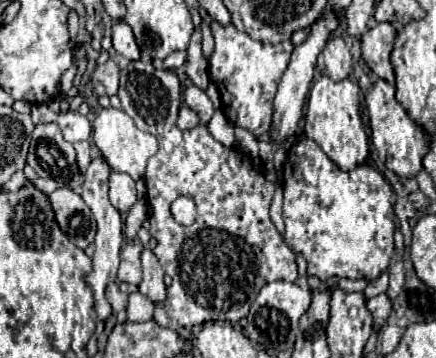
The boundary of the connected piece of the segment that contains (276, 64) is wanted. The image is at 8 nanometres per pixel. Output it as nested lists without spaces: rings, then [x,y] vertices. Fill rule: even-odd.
[[[215,21],[211,23],[211,31],[215,37],[215,51],[209,59],[209,77],[217,83],[225,117],[253,135],[267,133],[271,127],[273,97],[289,65],[293,43],[283,41],[277,45],[265,45],[261,41],[253,41],[245,33],[239,33],[233,25],[223,29],[221,25],[215,25]]]

